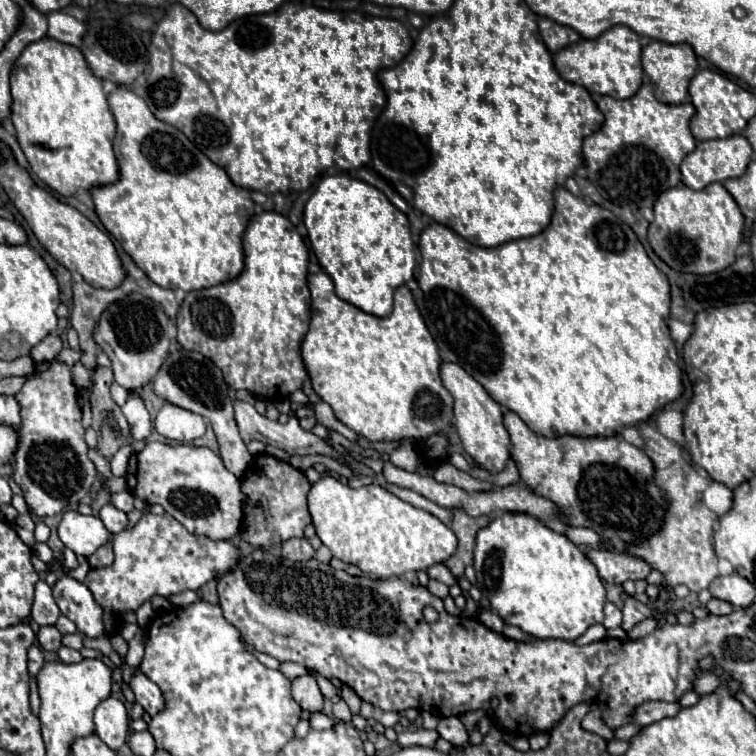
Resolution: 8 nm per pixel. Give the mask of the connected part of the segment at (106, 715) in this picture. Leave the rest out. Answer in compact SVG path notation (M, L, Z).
M112 695L106 697L94 711L94 725L96 725L96 735L108 747L118 749L126 741L128 725L130 725L126 705Z

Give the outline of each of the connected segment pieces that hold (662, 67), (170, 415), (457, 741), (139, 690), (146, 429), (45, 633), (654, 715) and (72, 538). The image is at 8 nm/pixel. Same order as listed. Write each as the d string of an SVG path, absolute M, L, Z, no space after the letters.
M652 41L650 45L646 45L642 49L642 67L656 89L656 99L660 99L660 103L678 105L688 99L688 85L696 73L698 61L696 61L694 49L688 43L670 45L670 43L662 43L662 41Z
M164 403L154 423L156 423L156 431L162 437L178 443L190 443L206 433L206 423L200 415L190 413L172 403Z
M442 717L436 731L442 739L450 741L452 745L466 745L468 741L468 733L458 717Z
M136 671L134 677L132 677L130 687L136 695L136 701L148 711L150 717L158 715L164 709L164 697L162 697L160 687L156 683L152 683L144 673Z
M132 393L132 397L128 397L126 405L122 407L122 413L130 425L130 435L134 441L144 441L150 437L152 433L152 419L142 403L142 399Z
M40 627L38 643L44 651L58 651L62 647L62 635L56 627Z
M648 701L644 705L640 705L636 709L636 715L634 715L634 723L638 727L648 727L664 717L674 717L678 711L682 709L680 703L660 703L660 701Z
M68 511L62 517L58 527L58 535L62 543L72 549L76 555L90 557L98 547L106 545L110 539L110 531L104 527L100 517L80 515L78 511Z

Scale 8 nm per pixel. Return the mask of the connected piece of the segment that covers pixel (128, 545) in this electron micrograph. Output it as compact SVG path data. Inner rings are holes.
M144 513L132 529L112 535L114 563L110 567L90 569L86 575L86 587L96 601L104 607L106 633L112 635L118 629L118 621L126 611L136 611L144 601L154 595L170 597L186 589L198 591L204 583L226 575L240 559L240 549L230 541L220 539L220 569L218 569L218 541L206 535L192 535L172 515Z

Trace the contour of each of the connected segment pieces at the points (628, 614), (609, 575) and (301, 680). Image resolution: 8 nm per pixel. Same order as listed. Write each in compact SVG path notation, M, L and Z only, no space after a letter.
M622 591L622 601L624 601L624 607L622 607L624 623L622 623L622 627L624 627L626 631L630 631L630 629L632 629L638 621L642 621L644 617L652 617L652 615L656 613L654 609L646 607L644 603L636 601L632 595L628 595L628 593L624 593L624 591Z
M588 549L586 557L596 565L600 577L606 583L616 583L622 585L624 581L632 579L646 579L652 567L642 561L640 557L626 555L626 553L610 553L604 549Z
M310 675L296 677L296 681L292 681L292 697L304 711L310 711L310 713L322 711L322 707L324 707L324 697L322 697L314 677L310 677Z

